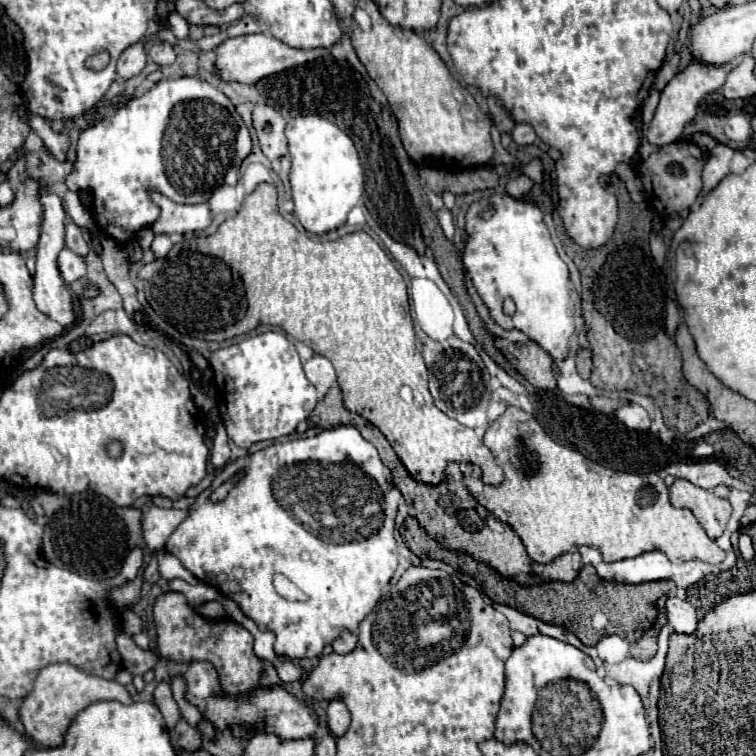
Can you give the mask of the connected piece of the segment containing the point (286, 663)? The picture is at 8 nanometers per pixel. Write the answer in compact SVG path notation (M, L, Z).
M275 655L271 659L271 663L275 665L281 681L285 681L285 683L293 683L293 681L299 681L303 677L303 667L299 663L293 663L289 659L279 659Z

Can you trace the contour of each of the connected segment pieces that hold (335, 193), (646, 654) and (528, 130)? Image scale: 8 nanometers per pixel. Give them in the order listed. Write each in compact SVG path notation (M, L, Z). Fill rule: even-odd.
M297 115L287 123L295 215L299 223L315 235L323 235L345 223L347 213L363 195L363 167L351 137L335 123L319 115Z
M651 627L651 631L645 631L643 637L631 647L631 655L637 657L637 659L641 659L641 661L651 659L655 655L655 651L657 651L655 637L657 637L657 629L655 627Z
M517 123L511 135L513 135L515 143L519 143L519 145L531 145L537 139L535 129L529 123Z

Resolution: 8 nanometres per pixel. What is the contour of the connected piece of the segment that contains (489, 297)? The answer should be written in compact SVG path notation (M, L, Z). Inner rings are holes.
M491 195L469 205L465 231L467 243L463 249L463 267L487 305L491 319L503 329L523 331L553 359L563 359L567 353L567 341L575 331L573 303L569 297L569 271L565 261L557 255L541 209L511 195ZM489 203L495 205L495 215L487 221L479 219L479 213ZM507 297L517 305L517 311L511 317L501 311Z

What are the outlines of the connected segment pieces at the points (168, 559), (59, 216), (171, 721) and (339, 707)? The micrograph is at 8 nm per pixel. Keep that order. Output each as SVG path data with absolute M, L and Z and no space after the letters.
M161 549L155 555L157 555L157 561L159 561L159 575L161 577L165 577L165 579L183 579L183 581L187 581L191 585L197 583L197 579L179 563L177 557L169 555L167 549Z
M45 191L41 195L41 203L43 203L45 213L43 213L43 225L41 225L41 239L37 245L37 265L35 265L35 275L33 275L33 301L39 311L43 311L45 315L61 323L65 329L69 329L77 323L77 313L73 305L73 295L69 287L65 285L61 271L57 267L57 255L65 247L65 211L63 211L61 199L51 191Z
M159 683L157 689L155 689L155 705L159 707L165 723L167 723L167 729L173 731L175 723L179 721L181 717L181 711L173 699L173 693L171 693L171 687L167 683Z
M331 701L329 707L327 707L327 723L329 723L329 729L335 733L335 735L343 735L351 723L351 715L349 715L349 709L345 707L343 701Z

